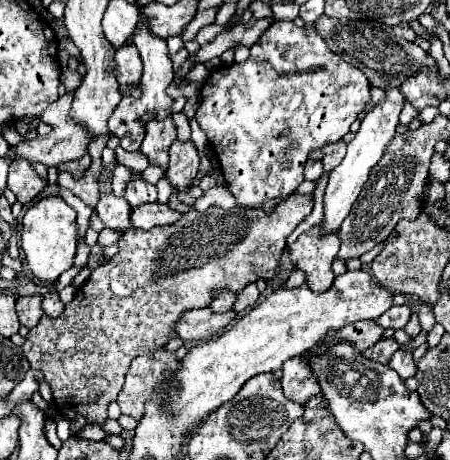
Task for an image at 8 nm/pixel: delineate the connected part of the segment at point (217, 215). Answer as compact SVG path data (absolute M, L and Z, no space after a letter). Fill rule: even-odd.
M291 194L273 210L273 214L253 208L223 210L211 206L207 212L191 210L169 226L155 226L151 230L129 228L119 240L121 252L113 256L111 262L101 264L91 272L89 280L77 290L75 298L65 306L65 312L59 318L43 316L39 324L31 328L23 344L25 358L33 368L39 368L45 374L45 380L53 390L57 412L71 422L71 434L77 436L87 424L105 424L107 406L121 392L131 360L163 348L183 312L207 308L213 302L215 290L239 292L257 280L271 282L277 276L287 236L311 214L311 210L313 196Z

